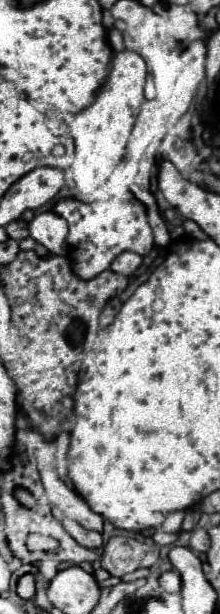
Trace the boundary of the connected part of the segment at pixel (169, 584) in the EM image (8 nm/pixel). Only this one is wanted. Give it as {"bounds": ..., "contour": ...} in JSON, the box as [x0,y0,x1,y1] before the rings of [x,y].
{"bounds":[160,571,182,593],"contour":[[[166,571],[166,573],[160,577],[160,587],[162,587],[166,593],[180,593],[180,589],[182,589],[180,573],[178,573],[178,571]]]}

